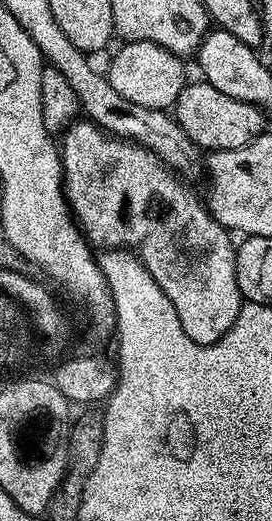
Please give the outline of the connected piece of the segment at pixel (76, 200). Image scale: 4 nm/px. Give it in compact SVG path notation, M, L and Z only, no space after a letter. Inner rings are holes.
M76 121L66 131L62 132L61 156L63 162L63 189L67 196L67 204L71 206L73 218L79 230L86 235L88 243L99 249L119 249L122 247L137 249L139 259L149 269L153 281L157 281L157 285L161 285L161 289L167 294L169 301L173 301L173 309L177 309L177 317L181 321L181 329L185 334L193 341L197 341L197 345L202 347L208 347L217 341L221 341L221 337L225 337L229 333L229 329L233 329L233 325L237 321L237 317L241 313L245 302L237 285L237 269L235 268L236 244L234 242L231 243L231 239L233 239L232 232L228 231L227 228L220 225L212 217L210 211L207 210L206 202L200 196L198 199L183 184L186 182L148 147L143 147L139 143L132 143L125 139L112 137L103 128L96 127L90 121Z

